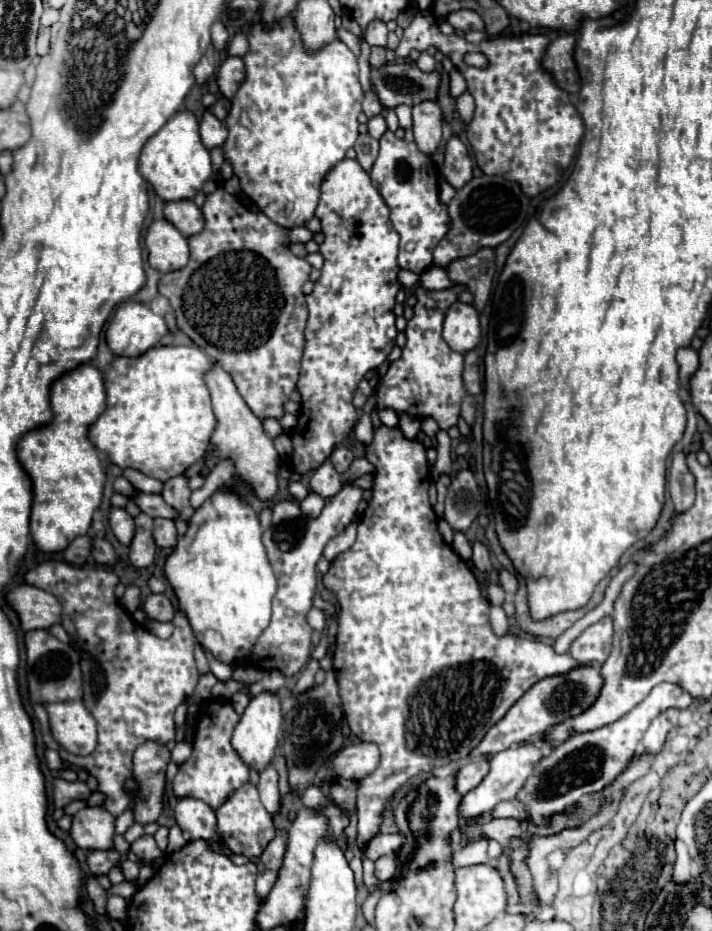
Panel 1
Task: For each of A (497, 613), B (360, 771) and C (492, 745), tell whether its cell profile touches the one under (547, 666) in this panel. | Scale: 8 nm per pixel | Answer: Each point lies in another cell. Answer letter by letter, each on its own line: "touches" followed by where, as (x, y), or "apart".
A: touches (492, 627)
B: touches (378, 752)
C: touches (519, 700)

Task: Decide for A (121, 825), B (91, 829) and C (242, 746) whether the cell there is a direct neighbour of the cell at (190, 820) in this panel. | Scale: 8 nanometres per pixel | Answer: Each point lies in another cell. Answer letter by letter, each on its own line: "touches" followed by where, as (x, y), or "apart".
A: apart
B: apart
C: apart

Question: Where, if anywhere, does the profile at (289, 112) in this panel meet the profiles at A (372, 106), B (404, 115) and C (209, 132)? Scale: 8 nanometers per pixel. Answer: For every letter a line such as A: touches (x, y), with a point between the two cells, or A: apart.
A: touches (361, 102)
B: apart
C: touches (227, 133)

